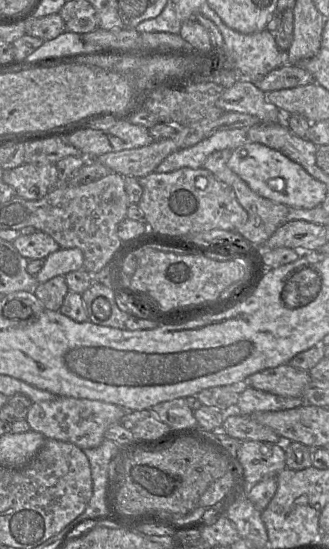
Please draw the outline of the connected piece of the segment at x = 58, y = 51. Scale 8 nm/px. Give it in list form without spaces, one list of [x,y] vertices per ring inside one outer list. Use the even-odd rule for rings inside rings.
[[[63,32],[52,40],[44,41],[43,44],[27,56],[25,60],[27,60],[26,62],[30,64],[35,64],[49,60],[72,59],[78,55],[81,55],[77,54],[77,48],[84,48],[85,45],[89,44],[85,44],[85,42],[83,42],[81,35],[72,32]]]

